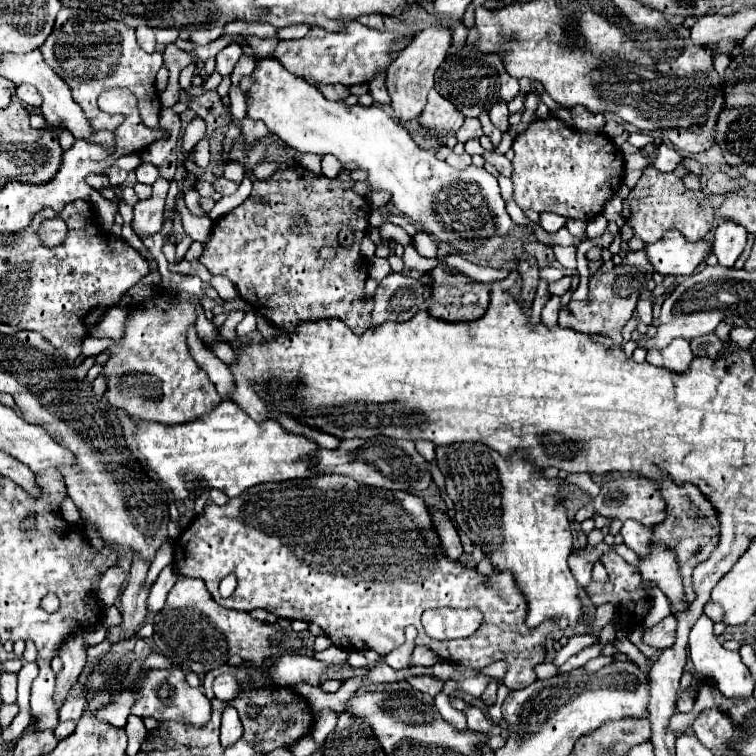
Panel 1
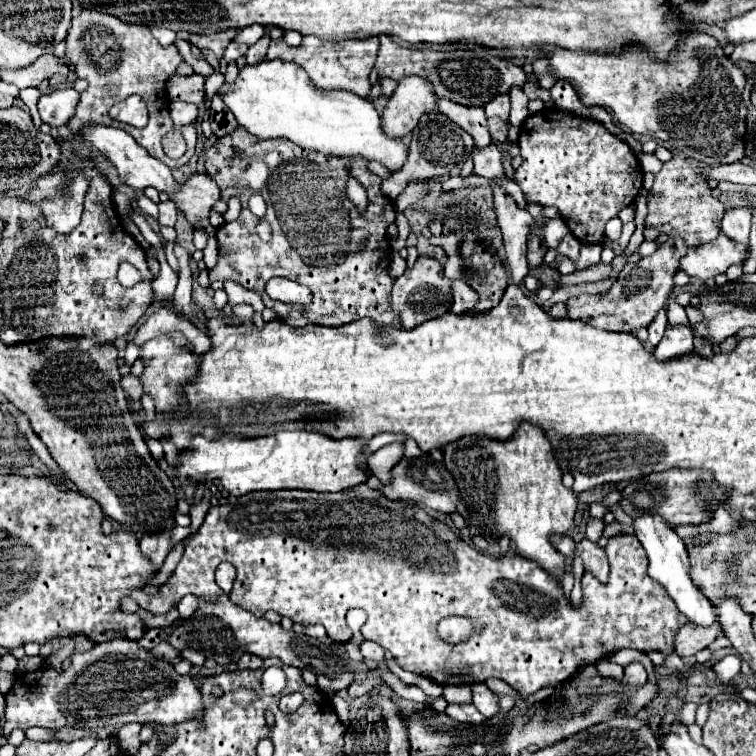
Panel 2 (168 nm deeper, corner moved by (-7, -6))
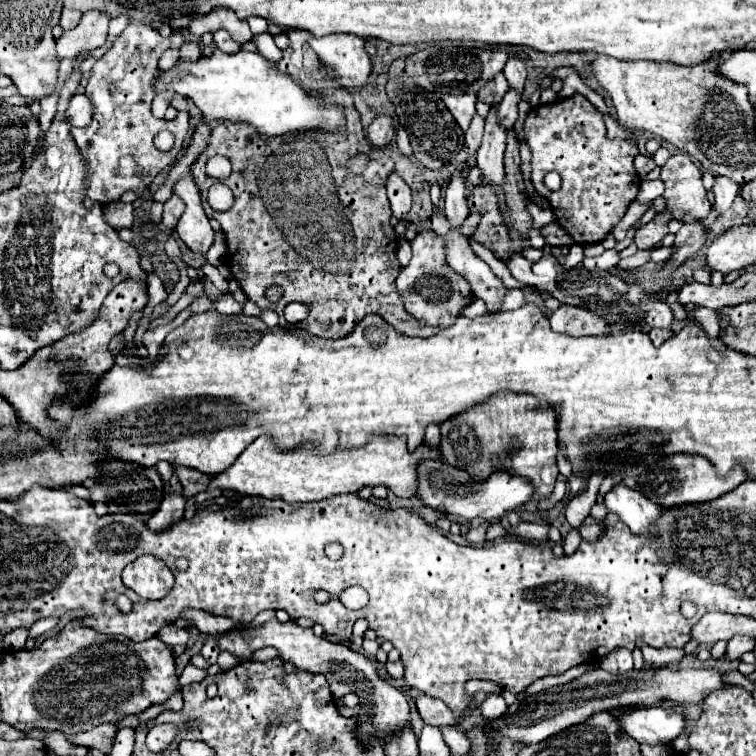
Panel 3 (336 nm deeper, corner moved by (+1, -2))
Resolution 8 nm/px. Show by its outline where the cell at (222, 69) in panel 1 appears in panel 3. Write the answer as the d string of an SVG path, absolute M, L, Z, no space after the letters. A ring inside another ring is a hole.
M218 29L218 31L214 33L214 43L216 43L222 51L226 51L226 53L236 53L236 51L240 51L240 43L236 43L236 41L230 37L230 33L224 31L224 29Z

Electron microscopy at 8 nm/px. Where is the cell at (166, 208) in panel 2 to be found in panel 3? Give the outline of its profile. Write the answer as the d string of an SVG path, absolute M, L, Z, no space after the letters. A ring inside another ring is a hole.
M172 195L172 199L164 203L162 223L164 223L168 229L176 227L176 223L178 223L178 219L180 219L182 213L184 213L184 201L182 201L178 195Z

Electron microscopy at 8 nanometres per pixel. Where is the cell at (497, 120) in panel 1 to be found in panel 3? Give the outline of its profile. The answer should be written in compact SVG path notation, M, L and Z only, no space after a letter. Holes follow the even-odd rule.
M508 55L508 63L504 67L504 75L510 83L512 89L522 91L524 89L524 81L526 81L526 67L522 63L522 59L518 55Z

